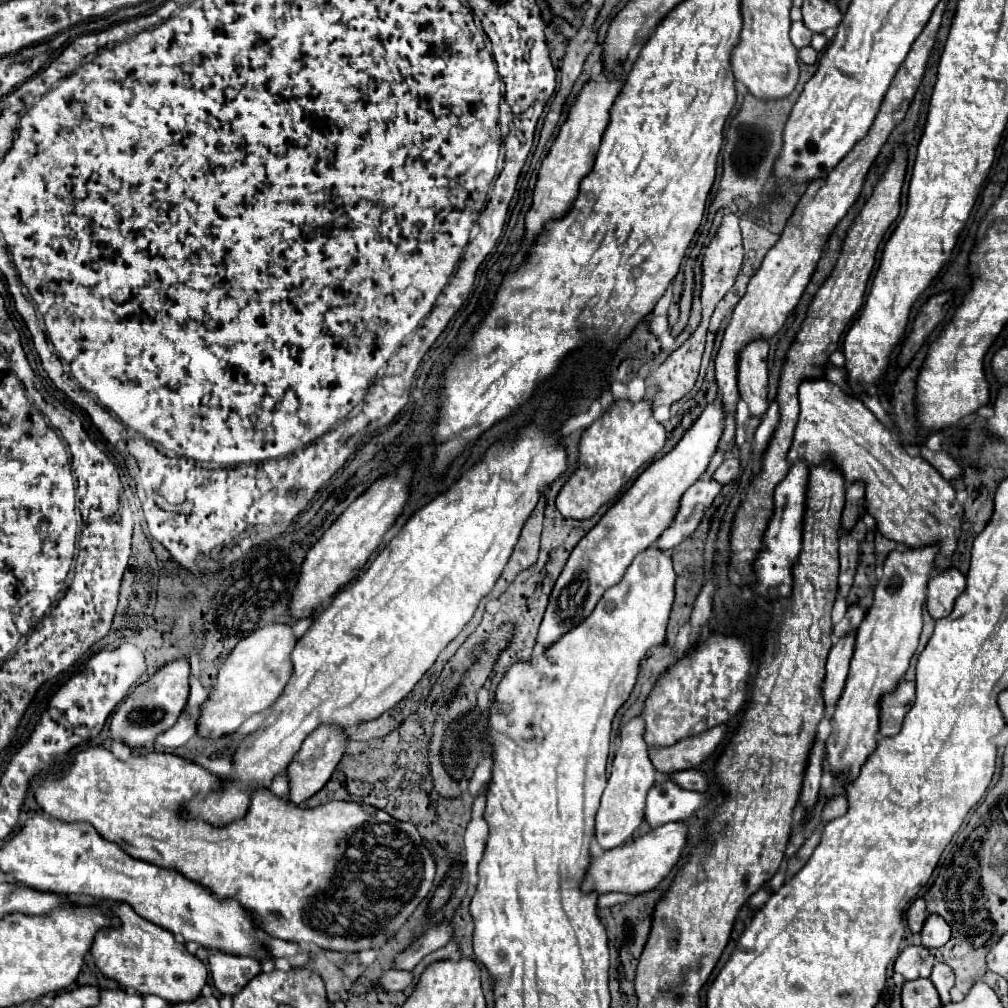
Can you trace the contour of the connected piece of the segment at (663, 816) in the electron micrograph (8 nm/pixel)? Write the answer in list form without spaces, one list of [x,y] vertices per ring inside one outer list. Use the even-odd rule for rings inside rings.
[[[670,777],[656,783],[646,797],[646,823],[660,827],[668,821],[688,819],[692,813],[712,801],[710,793],[680,789]]]

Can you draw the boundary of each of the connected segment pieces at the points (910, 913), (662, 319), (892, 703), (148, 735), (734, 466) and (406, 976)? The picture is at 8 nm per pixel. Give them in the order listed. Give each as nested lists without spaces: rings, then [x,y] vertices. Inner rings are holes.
[[[916,899],[916,901],[908,907],[908,911],[906,911],[906,919],[908,919],[908,925],[910,925],[912,933],[920,933],[926,917],[928,917],[926,901],[924,901],[924,899]]]
[[[654,315],[654,317],[650,319],[650,331],[652,331],[656,337],[662,337],[664,333],[670,333],[670,325],[668,325],[666,315]]]
[[[900,681],[892,693],[886,693],[884,699],[880,699],[880,729],[878,733],[882,737],[896,735],[900,731],[902,719],[906,715],[906,707],[914,701],[914,683],[912,681]]]
[[[176,659],[164,665],[146,683],[140,683],[112,715],[110,737],[126,743],[134,751],[144,749],[146,741],[156,741],[160,733],[168,731],[176,723],[180,711],[184,709],[188,699],[188,677],[190,677],[190,663],[186,659]]]
[[[732,457],[732,459],[726,459],[714,473],[714,479],[720,481],[720,483],[728,483],[732,481],[740,471],[740,459],[738,457]]]
[[[392,969],[388,973],[384,973],[380,977],[380,985],[384,991],[402,991],[408,985],[414,983],[414,975],[412,971],[400,971],[400,969]]]

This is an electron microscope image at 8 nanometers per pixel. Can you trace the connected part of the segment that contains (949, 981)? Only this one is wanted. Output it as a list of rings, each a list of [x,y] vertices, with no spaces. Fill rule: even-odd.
[[[936,961],[934,969],[932,969],[932,975],[930,975],[930,981],[938,989],[942,1005],[950,1003],[950,989],[954,987],[954,971],[952,971],[952,967],[942,963],[942,961]]]

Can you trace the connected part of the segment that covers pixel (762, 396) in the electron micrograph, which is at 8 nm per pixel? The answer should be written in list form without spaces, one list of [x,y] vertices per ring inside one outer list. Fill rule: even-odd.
[[[752,341],[740,353],[738,391],[748,403],[750,415],[762,417],[768,411],[768,341]]]

